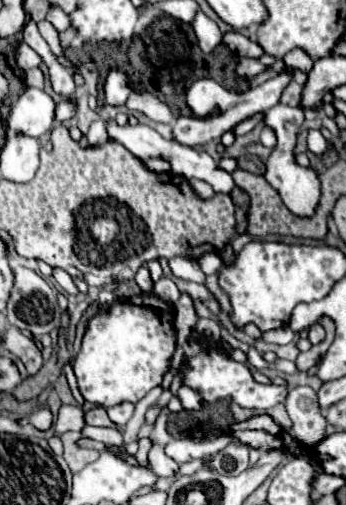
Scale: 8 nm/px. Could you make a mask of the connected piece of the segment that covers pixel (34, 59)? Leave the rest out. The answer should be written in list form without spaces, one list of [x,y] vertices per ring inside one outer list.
[[[22,42],[16,50],[16,60],[18,60],[18,66],[22,70],[30,70],[34,66],[40,66],[42,64],[42,58],[34,52],[34,50],[28,50],[28,46]]]

